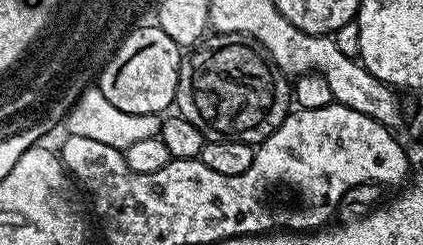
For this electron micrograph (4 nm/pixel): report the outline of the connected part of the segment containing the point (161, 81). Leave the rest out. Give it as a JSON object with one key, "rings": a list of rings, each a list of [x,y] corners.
{"rings":[[[150,23],[142,29],[130,28],[115,51],[113,64],[107,63],[100,71],[100,89],[114,107],[119,107],[119,111],[131,111],[131,115],[164,114],[164,109],[176,102],[182,60],[182,46],[177,45],[175,39],[171,39],[171,35],[167,35],[167,31],[163,31],[160,25]]]}

